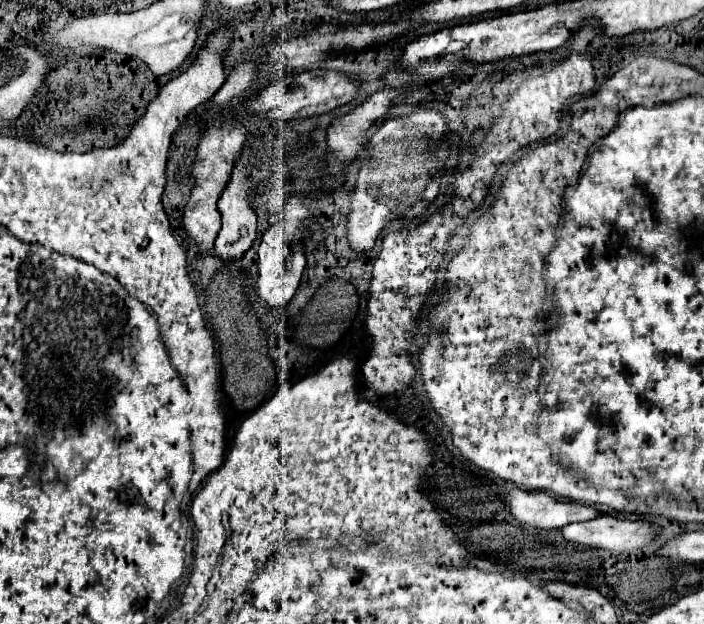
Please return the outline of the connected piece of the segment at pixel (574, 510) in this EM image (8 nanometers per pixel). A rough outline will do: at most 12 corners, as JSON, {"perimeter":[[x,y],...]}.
{"perimeter":[[514,489],[508,505],[520,523],[558,529],[602,515],[584,503]]}

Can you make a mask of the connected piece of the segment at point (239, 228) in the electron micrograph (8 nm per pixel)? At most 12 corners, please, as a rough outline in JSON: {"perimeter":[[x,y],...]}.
{"perimeter":[[238,161],[218,201],[220,259],[240,259],[256,237],[248,181]]}

